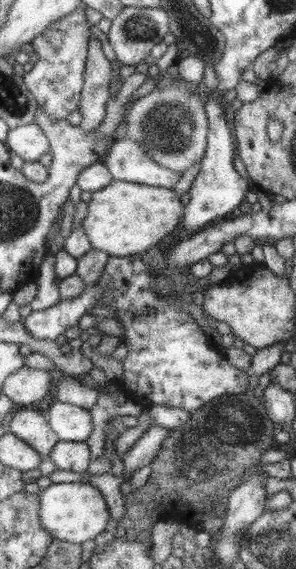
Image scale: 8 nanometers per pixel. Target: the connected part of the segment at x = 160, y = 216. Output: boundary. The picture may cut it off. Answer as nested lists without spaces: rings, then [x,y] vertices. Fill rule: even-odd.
[[[112,179],[99,191],[91,192],[91,198],[87,203],[86,215],[82,220],[81,228],[87,234],[91,249],[103,251],[109,256],[126,257],[135,253],[147,252],[156,243],[160,243],[176,233],[181,223],[183,211],[184,206],[179,202],[179,193],[171,189]]]

